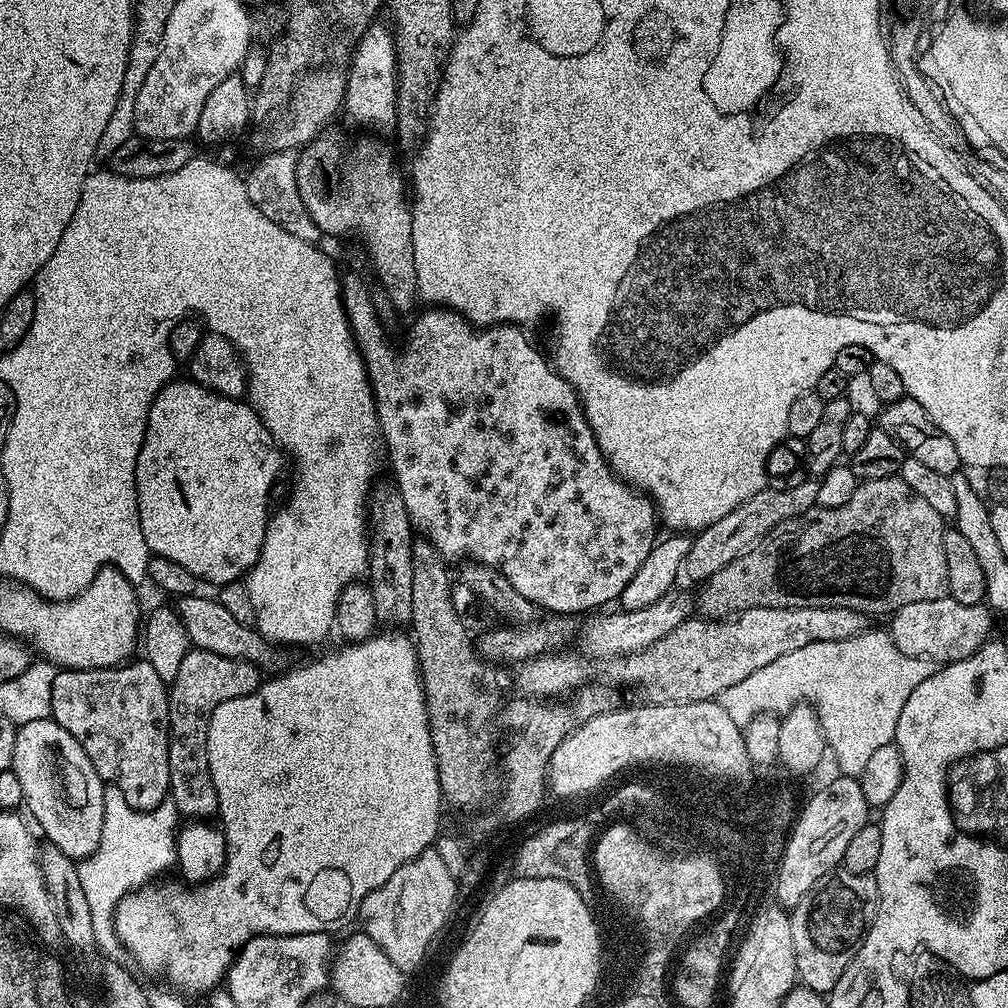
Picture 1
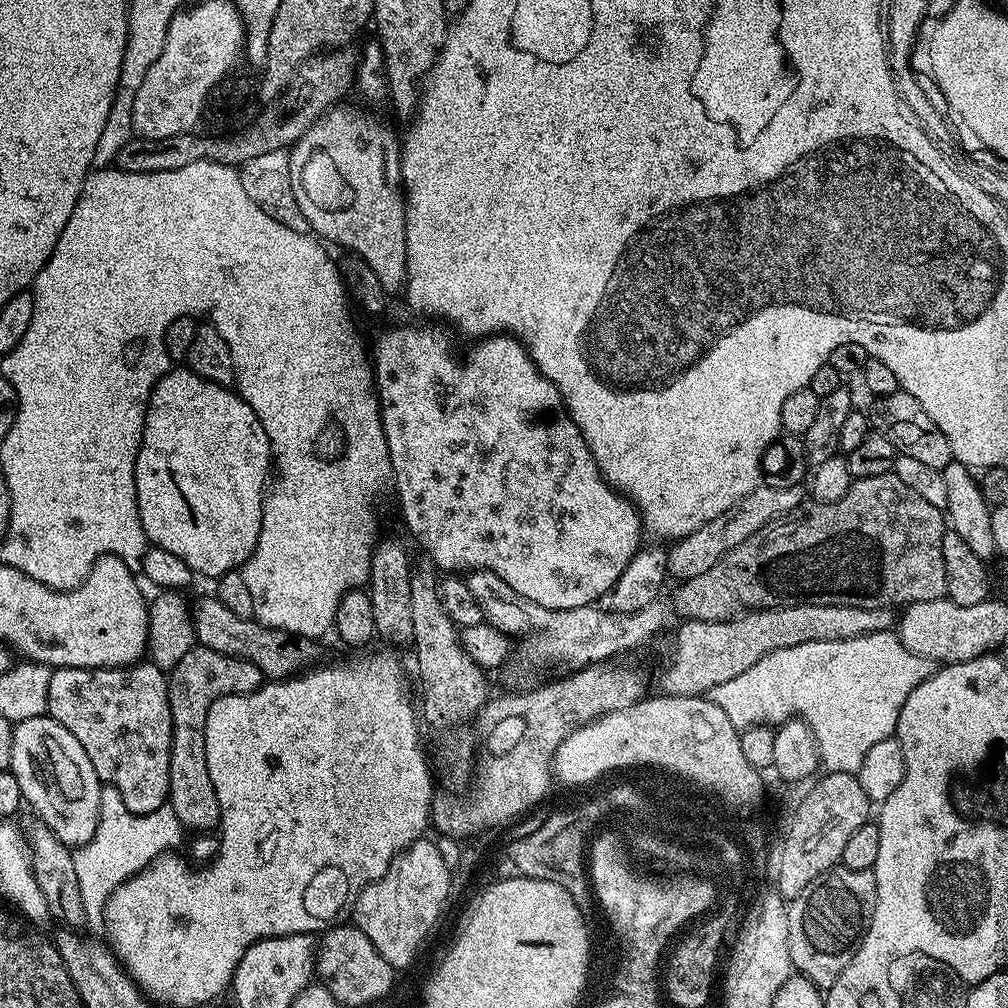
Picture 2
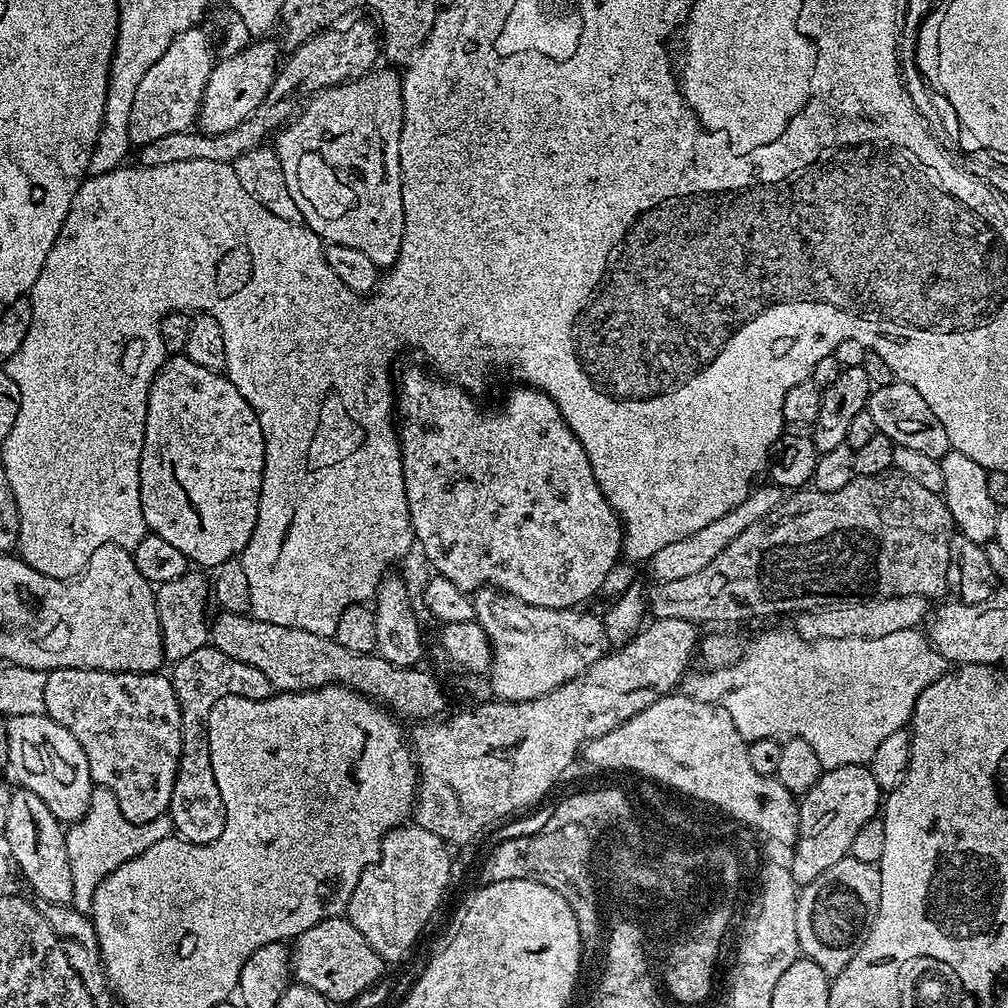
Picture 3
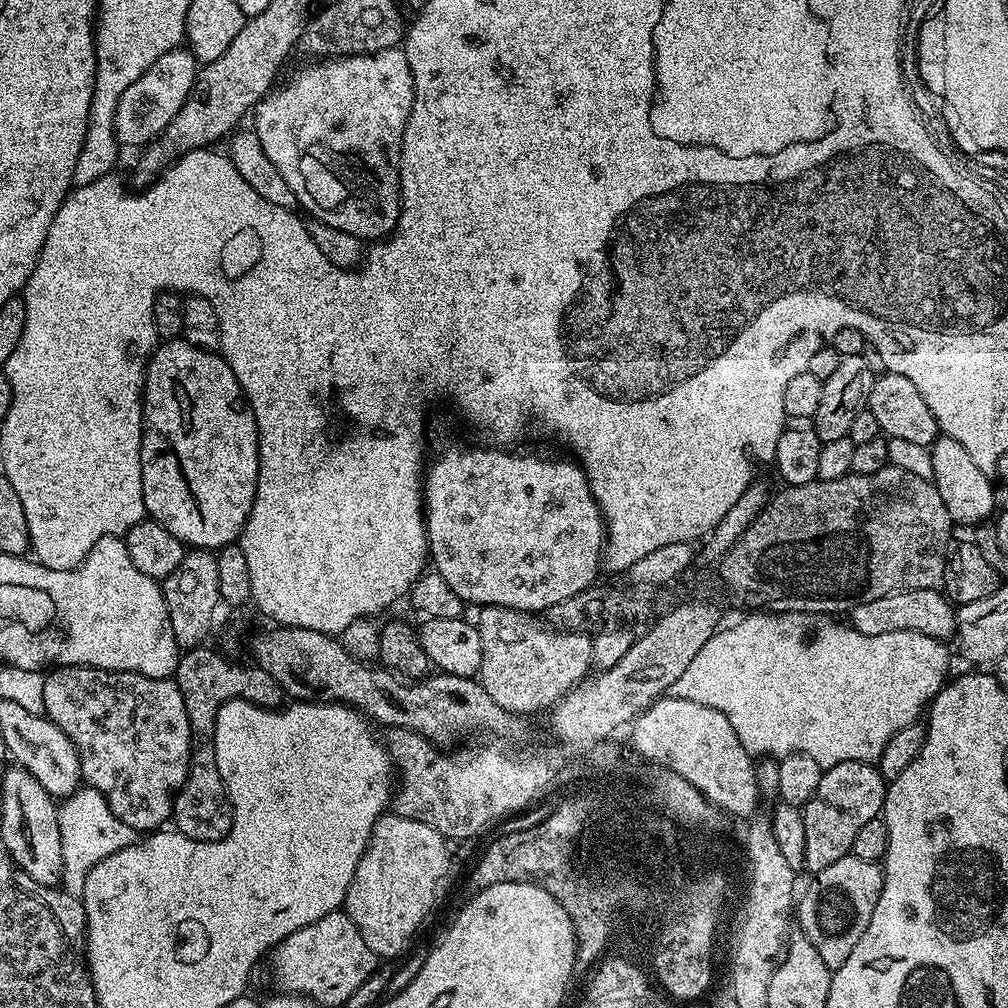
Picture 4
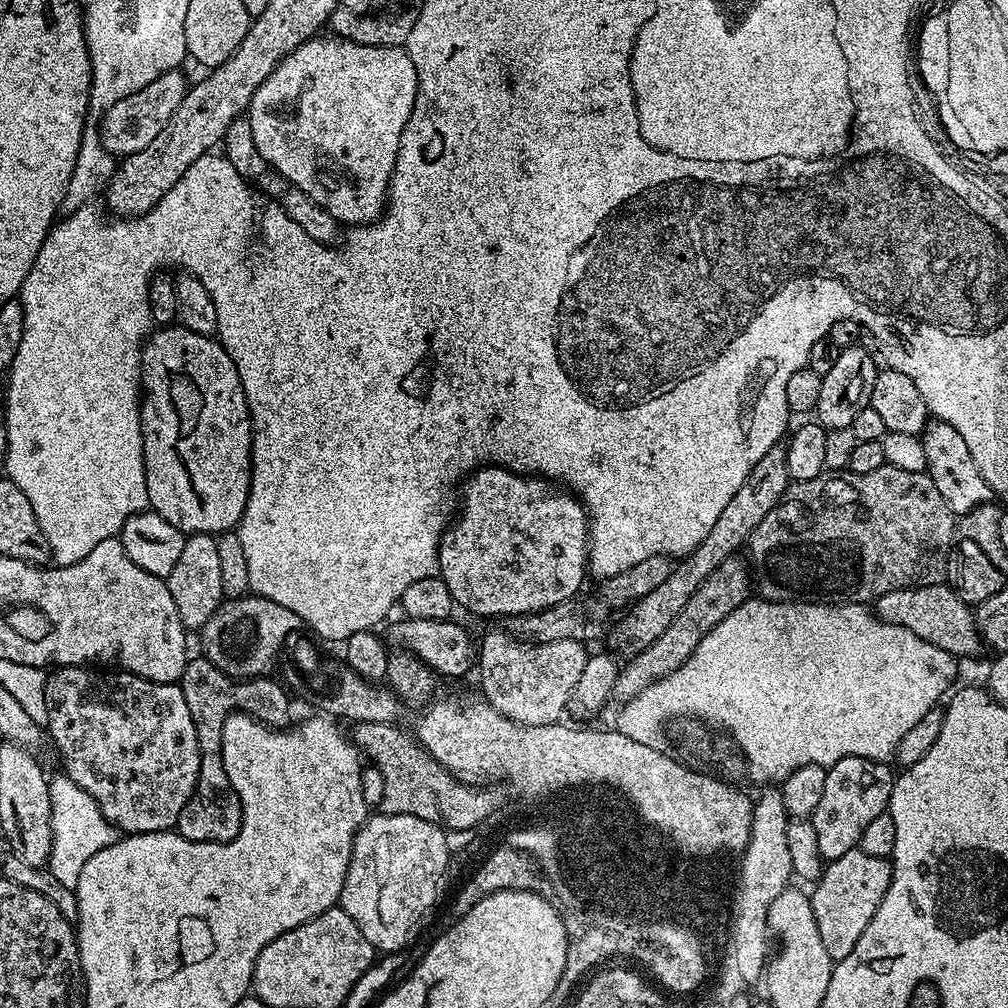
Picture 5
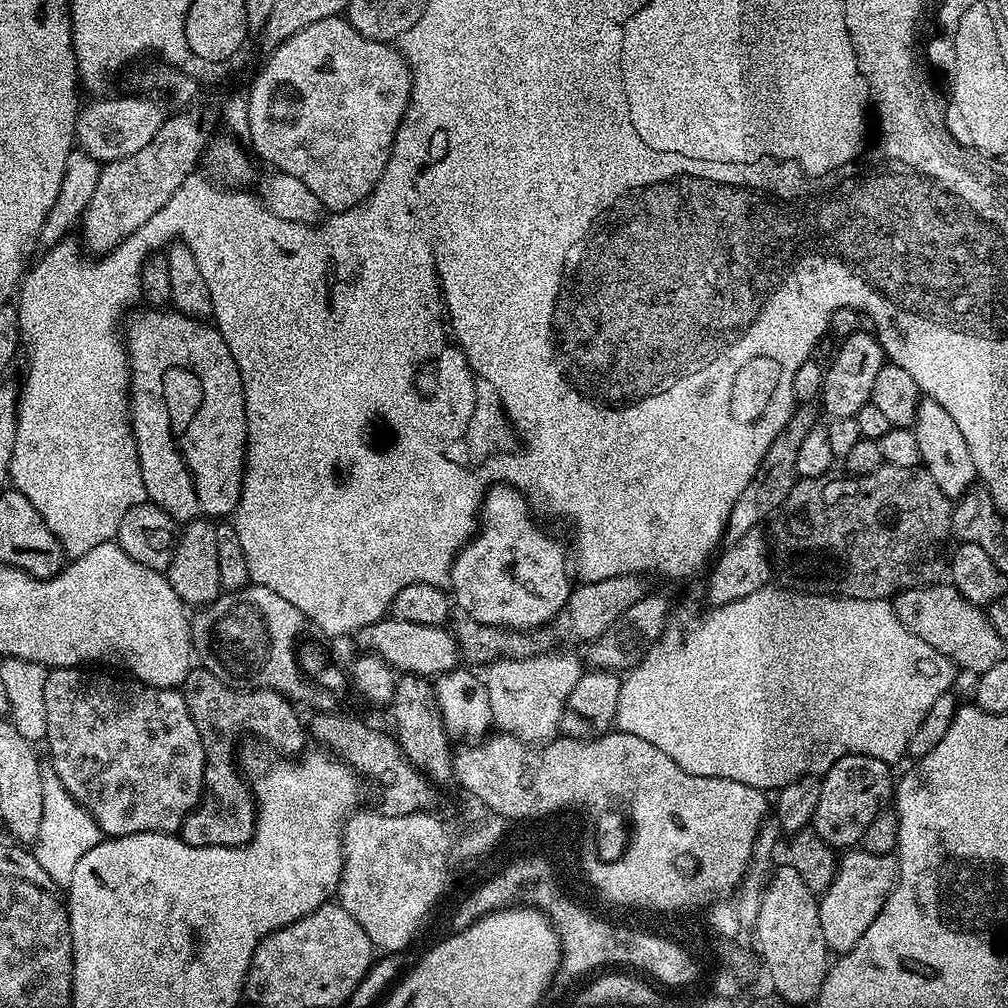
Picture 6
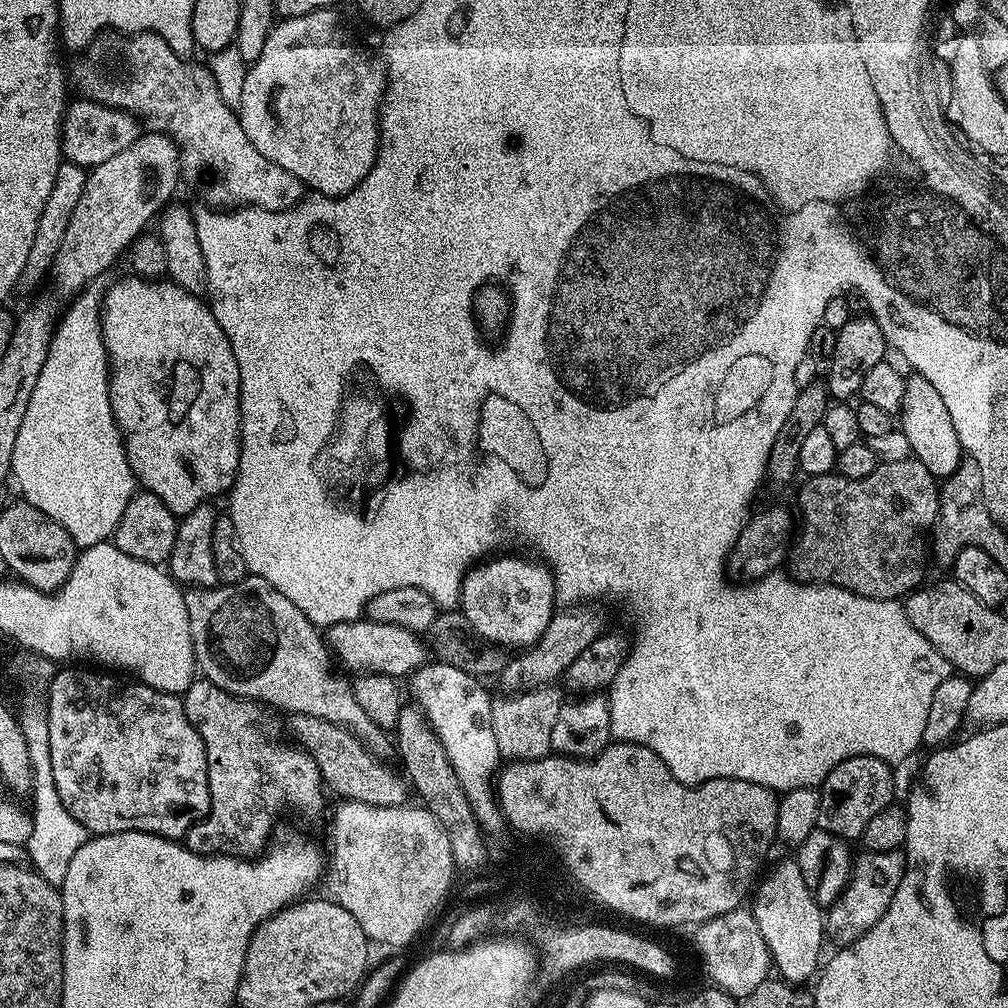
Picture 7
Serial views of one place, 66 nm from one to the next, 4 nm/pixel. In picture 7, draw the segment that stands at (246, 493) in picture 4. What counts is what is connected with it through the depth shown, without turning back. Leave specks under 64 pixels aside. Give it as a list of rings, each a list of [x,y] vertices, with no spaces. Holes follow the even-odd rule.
[[[133,274],[125,280],[120,280],[113,286],[112,292],[104,296],[104,313],[98,316],[101,332],[104,333],[104,348],[108,352],[110,375],[108,378],[108,393],[112,416],[116,419],[116,426],[120,430],[120,439],[124,444],[124,453],[137,481],[147,491],[153,492],[172,511],[172,515],[179,518],[190,514],[199,504],[211,501],[211,496],[223,497],[226,486],[231,486],[236,480],[236,471],[240,461],[240,375],[238,362],[234,358],[234,350],[218,322],[218,318],[210,314],[207,303],[200,300],[184,300],[189,298],[190,292],[184,287],[177,287],[175,283],[164,278],[145,278],[140,274]]]

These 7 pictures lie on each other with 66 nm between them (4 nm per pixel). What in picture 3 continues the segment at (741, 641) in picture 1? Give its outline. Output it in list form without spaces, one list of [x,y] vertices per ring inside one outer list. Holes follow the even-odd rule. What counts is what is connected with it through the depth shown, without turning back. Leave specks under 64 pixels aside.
[[[895,596],[881,600],[845,602],[834,608],[814,608],[799,613],[798,635],[804,640],[825,640],[826,638],[886,638],[886,634],[898,634],[907,628],[919,629],[928,612],[929,597]]]

